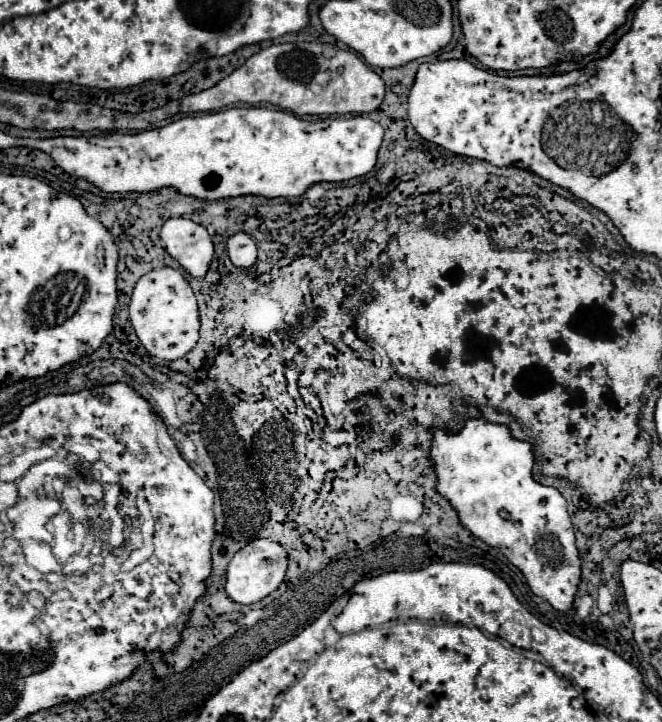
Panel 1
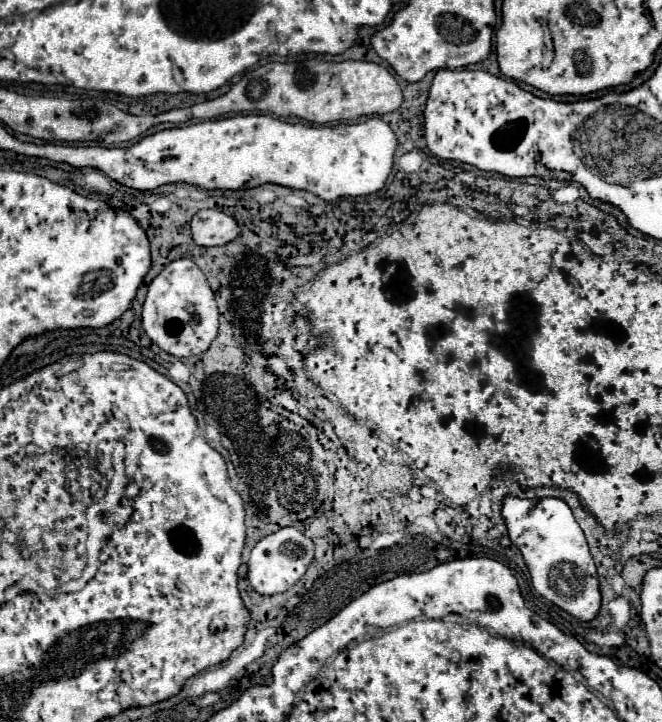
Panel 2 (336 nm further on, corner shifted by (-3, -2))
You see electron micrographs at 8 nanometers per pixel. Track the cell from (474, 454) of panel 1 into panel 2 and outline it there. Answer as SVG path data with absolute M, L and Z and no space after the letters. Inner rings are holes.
M507 496L503 502L503 518L507 522L511 542L525 558L535 590L577 620L591 622L601 608L599 578L585 534L575 522L571 508L559 498L527 500Z

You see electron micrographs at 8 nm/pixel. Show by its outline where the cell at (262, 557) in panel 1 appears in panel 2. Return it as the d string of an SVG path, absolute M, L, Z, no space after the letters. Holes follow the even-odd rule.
M289 526L289 528L281 528L265 538L261 538L255 548L251 550L251 558L249 558L249 572L247 578L251 582L251 586L259 592L259 594L279 594L289 590L293 584L297 584L301 580L301 576L305 574L307 566L313 560L313 542L311 538L307 538L303 532L299 532L297 528Z

